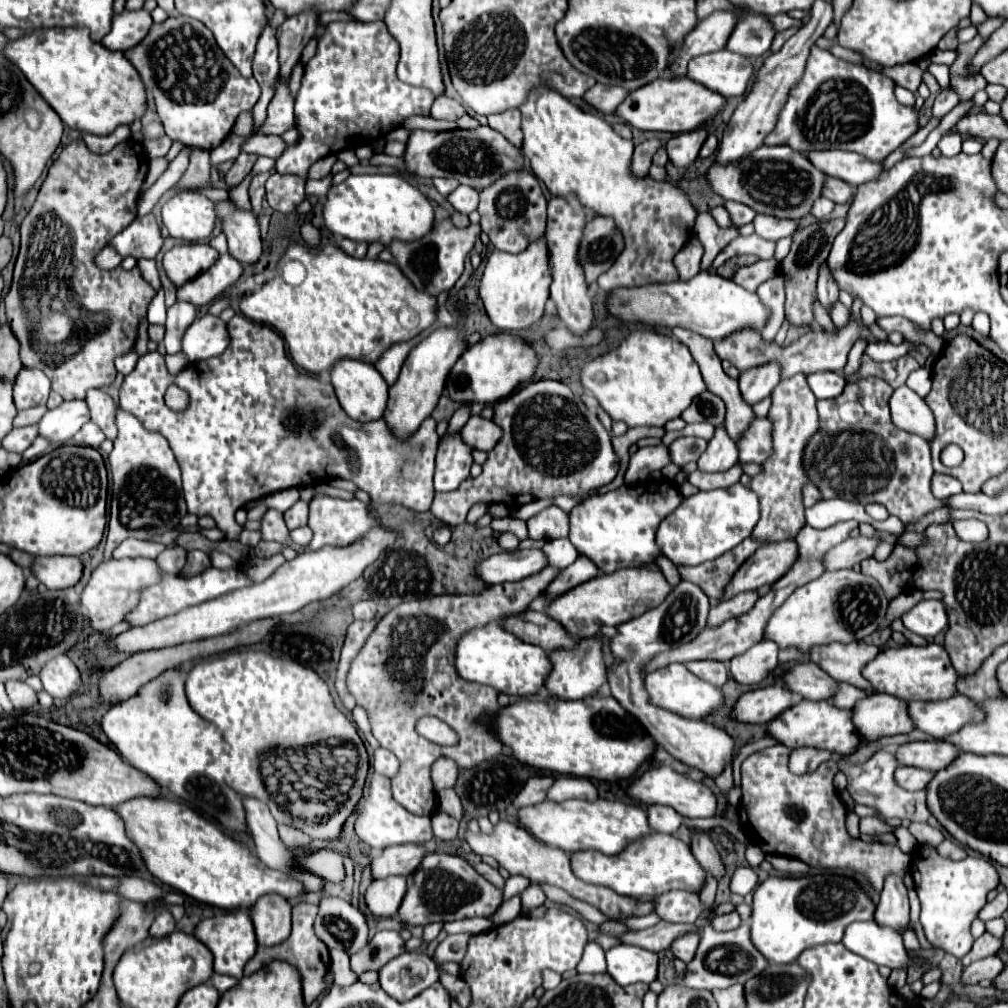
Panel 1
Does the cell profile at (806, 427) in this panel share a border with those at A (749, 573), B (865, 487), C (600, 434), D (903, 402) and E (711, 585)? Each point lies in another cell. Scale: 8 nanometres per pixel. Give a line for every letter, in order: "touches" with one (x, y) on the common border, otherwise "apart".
A: touches (778, 540)
B: touches (808, 440)
C: apart
D: apart
E: touches (756, 539)

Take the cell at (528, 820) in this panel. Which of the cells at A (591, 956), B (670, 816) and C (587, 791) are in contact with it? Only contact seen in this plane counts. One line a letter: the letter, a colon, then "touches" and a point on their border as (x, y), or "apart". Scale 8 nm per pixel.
A: apart
B: touches (647, 820)
C: touches (571, 798)

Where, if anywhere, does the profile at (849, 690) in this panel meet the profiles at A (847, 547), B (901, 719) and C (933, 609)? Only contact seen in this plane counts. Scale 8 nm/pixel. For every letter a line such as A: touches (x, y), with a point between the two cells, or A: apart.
A: apart
B: touches (857, 701)
C: apart

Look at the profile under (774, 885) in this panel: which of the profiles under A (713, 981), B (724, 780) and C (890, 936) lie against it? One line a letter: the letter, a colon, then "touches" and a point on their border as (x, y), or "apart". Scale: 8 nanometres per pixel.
A: touches (754, 945)
B: apart
C: touches (852, 922)

